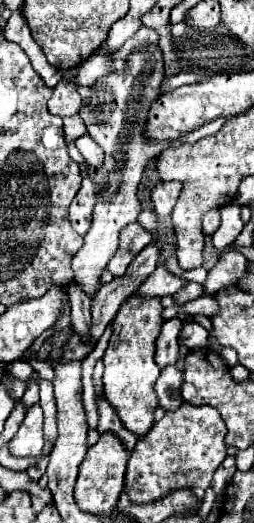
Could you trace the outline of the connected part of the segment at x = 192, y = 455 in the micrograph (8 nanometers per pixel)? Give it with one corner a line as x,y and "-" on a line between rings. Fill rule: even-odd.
183,402
179,410
167,412
153,424
149,434
137,442
129,456
125,472
125,492
129,500
135,504
149,504
157,502
169,492
191,488
201,504
205,490
211,486
215,470
227,458
227,446
223,442
225,432
225,422
215,408
195,408

